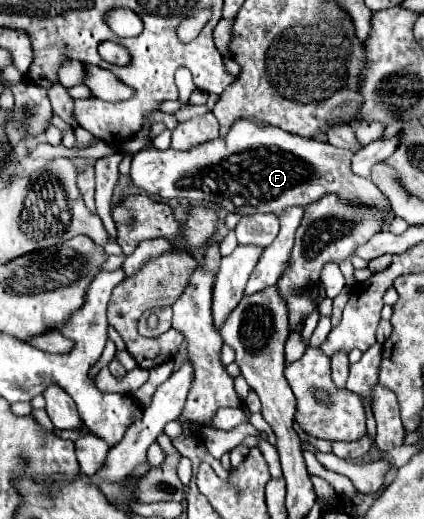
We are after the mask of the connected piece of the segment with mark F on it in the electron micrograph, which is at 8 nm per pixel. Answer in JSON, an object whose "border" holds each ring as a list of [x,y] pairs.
{"border":[[[239,121],[225,139],[203,143],[191,151],[159,151],[151,147],[135,153],[129,183],[149,195],[217,203],[221,209],[239,215],[277,213],[337,193],[347,201],[377,207],[391,217],[393,211],[387,197],[369,179],[351,173],[351,157],[353,151],[349,149],[337,149],[329,143],[297,137],[277,127]]]}

